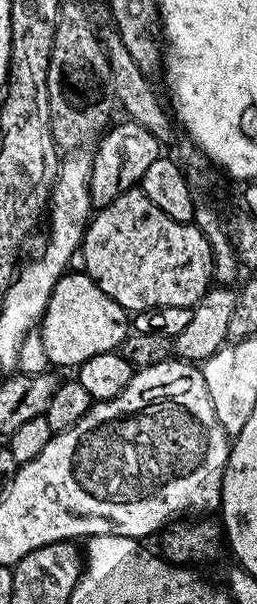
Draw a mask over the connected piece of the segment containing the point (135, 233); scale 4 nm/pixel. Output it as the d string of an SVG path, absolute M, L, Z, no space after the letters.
M141 190L120 194L120 198L91 215L86 232L82 235L80 260L81 256L81 267L86 275L93 278L96 286L100 286L108 298L120 302L120 306L130 314L164 306L193 308L214 280L213 254L205 234L193 222L181 224L168 218L168 214L164 214L164 210L153 204Z

